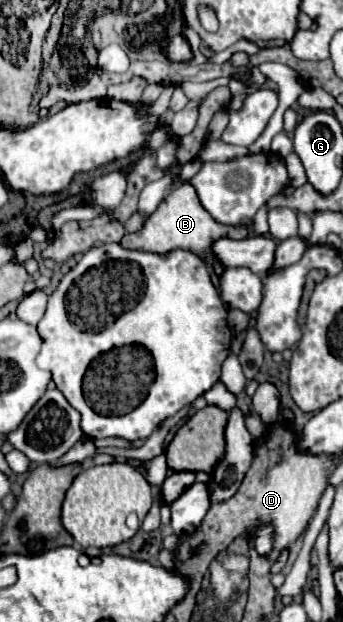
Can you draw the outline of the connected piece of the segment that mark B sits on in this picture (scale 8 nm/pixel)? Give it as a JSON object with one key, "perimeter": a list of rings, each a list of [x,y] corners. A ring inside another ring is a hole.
{"perimeter":[[[183,184],[177,186],[161,204],[159,208],[149,216],[149,220],[145,222],[145,226],[135,232],[135,234],[125,234],[121,240],[123,248],[129,250],[143,250],[143,252],[155,252],[155,254],[167,254],[171,250],[193,250],[199,258],[205,260],[205,264],[209,264],[213,268],[213,272],[217,276],[221,276],[225,272],[225,266],[215,258],[209,256],[211,254],[211,246],[213,242],[217,242],[219,238],[231,238],[231,240],[243,240],[249,236],[249,230],[245,226],[223,226],[219,222],[215,222],[207,210],[201,206],[193,186]]]}

